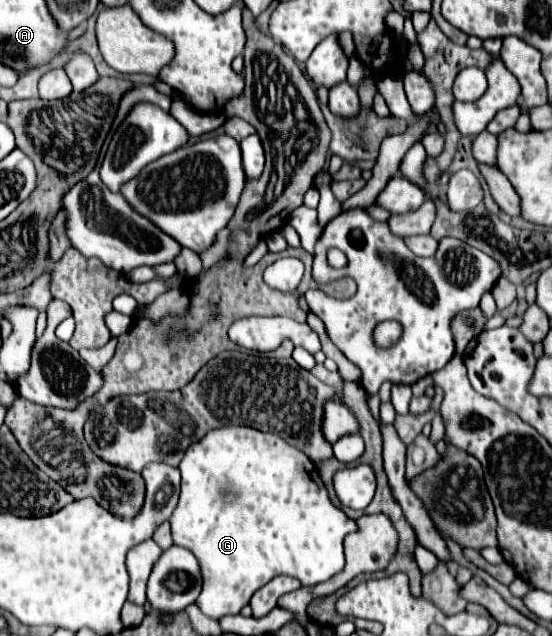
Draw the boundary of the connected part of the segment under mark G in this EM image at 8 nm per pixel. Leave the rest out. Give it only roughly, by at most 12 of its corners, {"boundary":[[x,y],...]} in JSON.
{"boundary":[[248,426],[186,450],[170,516],[194,604],[344,568],[356,522],[314,462]]}

